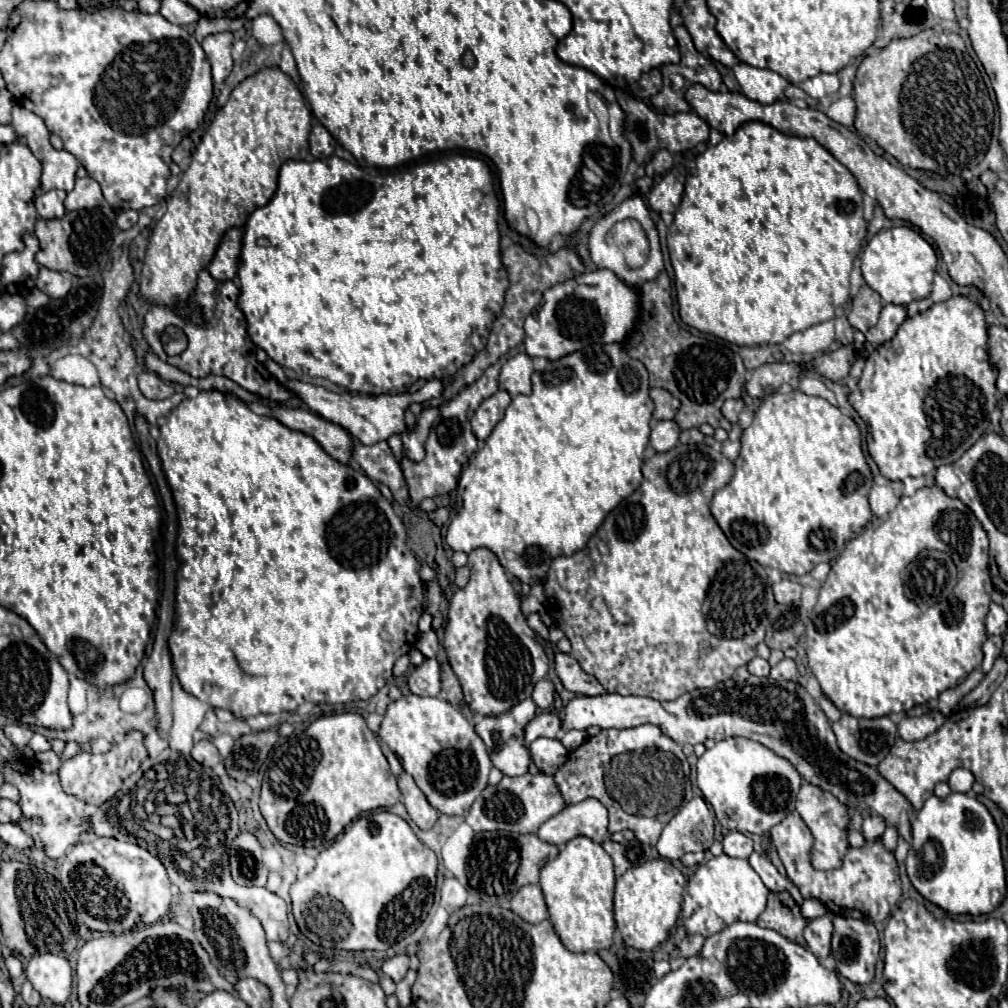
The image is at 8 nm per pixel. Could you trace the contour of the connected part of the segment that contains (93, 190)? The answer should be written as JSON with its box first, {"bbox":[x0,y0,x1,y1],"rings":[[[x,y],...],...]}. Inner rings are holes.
{"bbox":[64,177,104,211],"rings":[[[86,177],[86,179],[76,179],[76,187],[64,199],[64,207],[68,211],[94,209],[94,207],[100,207],[102,201],[104,197],[102,197],[100,185],[92,177]]]}

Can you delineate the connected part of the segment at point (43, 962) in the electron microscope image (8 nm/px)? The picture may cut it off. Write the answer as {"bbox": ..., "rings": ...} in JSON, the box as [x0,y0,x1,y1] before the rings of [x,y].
{"bbox":[26,953,72,1003],"rings":[[[44,953],[26,965],[26,977],[48,1003],[66,1003],[72,987],[72,969],[66,957]]]}

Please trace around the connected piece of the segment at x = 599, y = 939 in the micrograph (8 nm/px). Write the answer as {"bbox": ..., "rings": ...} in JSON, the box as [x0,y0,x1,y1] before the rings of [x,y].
{"bbox":[540,837,614,953],"rings":[[[588,837],[572,839],[556,859],[540,871],[540,887],[546,897],[550,921],[572,953],[610,949],[614,943],[614,865],[600,843]]]}

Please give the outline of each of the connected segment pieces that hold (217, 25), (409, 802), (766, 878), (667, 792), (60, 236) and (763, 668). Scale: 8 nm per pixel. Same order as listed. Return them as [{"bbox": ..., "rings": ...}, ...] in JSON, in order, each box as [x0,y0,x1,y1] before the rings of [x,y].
[{"bbox":[194,17,247,43],"rings":[[[200,17],[194,29],[194,37],[199,43],[206,35],[212,33],[220,33],[220,31],[236,31],[242,28],[247,19],[245,17],[236,17],[234,19],[208,19],[208,17]]]},{"bbox":[398,773,438,829],"rings":[[[404,773],[400,779],[398,779],[398,787],[402,791],[402,803],[406,805],[408,809],[408,815],[410,819],[422,829],[430,829],[436,821],[438,821],[438,811],[432,809],[432,805],[428,803],[428,799],[424,797],[424,793],[418,789],[418,785],[414,783],[414,779]]]},{"bbox":[750,851,804,903],"rings":[[[754,851],[754,853],[750,855],[750,865],[754,867],[754,871],[760,875],[760,879],[764,881],[764,885],[766,885],[770,891],[782,891],[782,889],[788,889],[790,895],[792,895],[798,903],[804,901],[804,897],[800,895],[800,891],[798,891],[786,877],[782,877],[782,875],[778,873],[778,869],[776,869],[766,857],[762,857],[760,853]]]},{"bbox":[554,725,690,845],"rings":[[[656,725],[632,729],[604,729],[588,737],[556,771],[554,781],[566,805],[596,797],[608,809],[608,833],[630,829],[636,839],[656,845],[660,831],[684,803],[690,767],[682,745],[666,737]]]},{"bbox":[34,219,76,271],"rings":[[[38,219],[34,233],[40,241],[40,251],[36,253],[36,261],[42,267],[48,267],[54,271],[74,269],[76,263],[68,245],[68,235],[64,233],[58,219],[52,219],[52,221]]]},{"bbox":[748,657,770,675],"rings":[[[754,657],[750,663],[748,663],[748,671],[752,673],[752,675],[768,675],[770,673],[770,665],[768,665],[768,661],[766,659],[762,659],[762,657]]]}]

